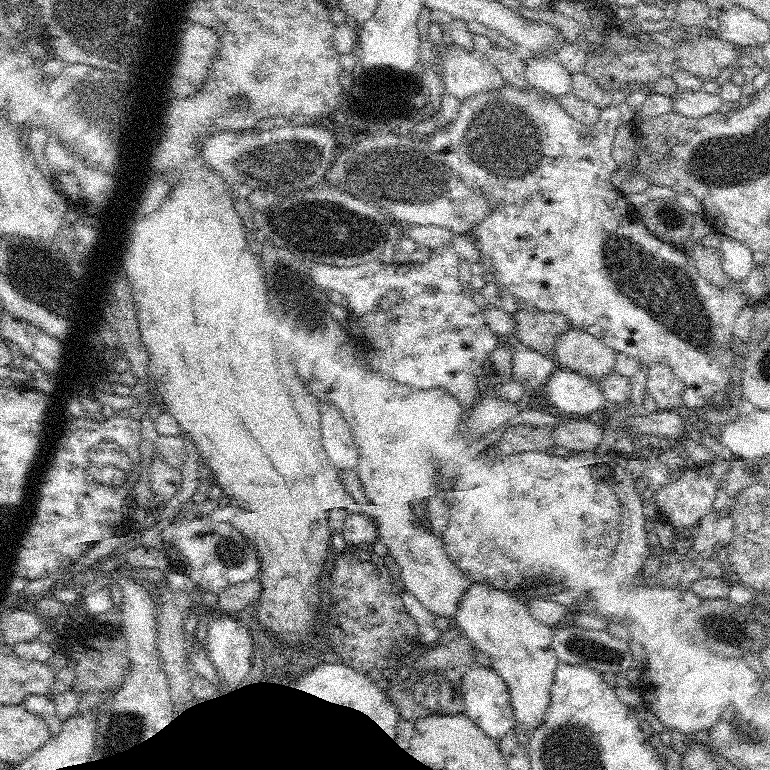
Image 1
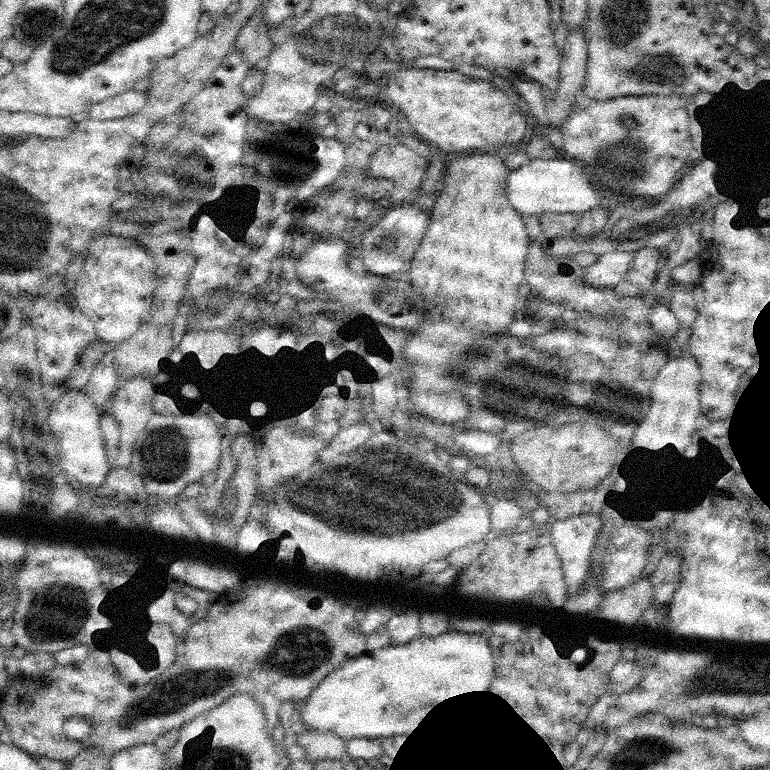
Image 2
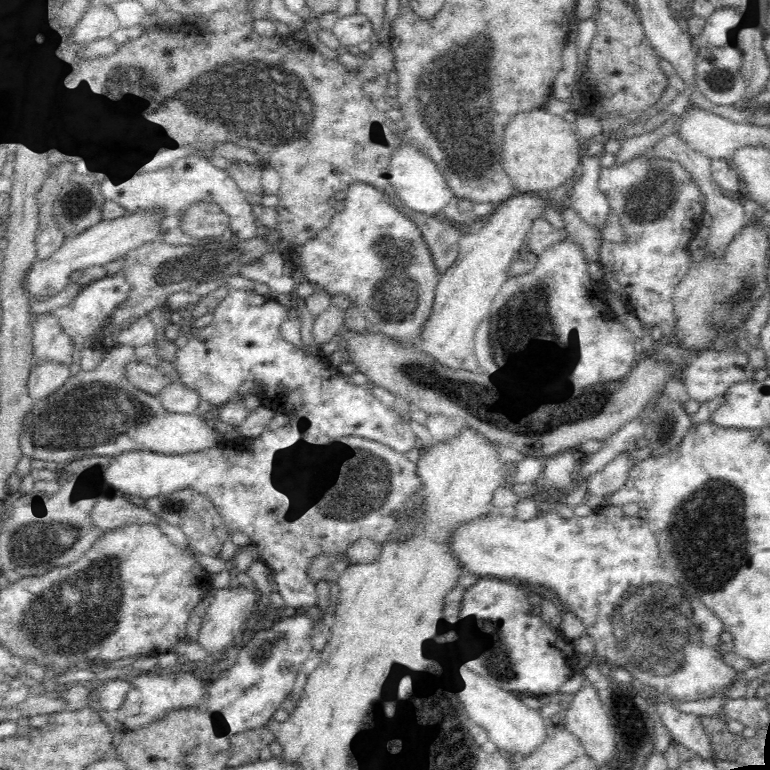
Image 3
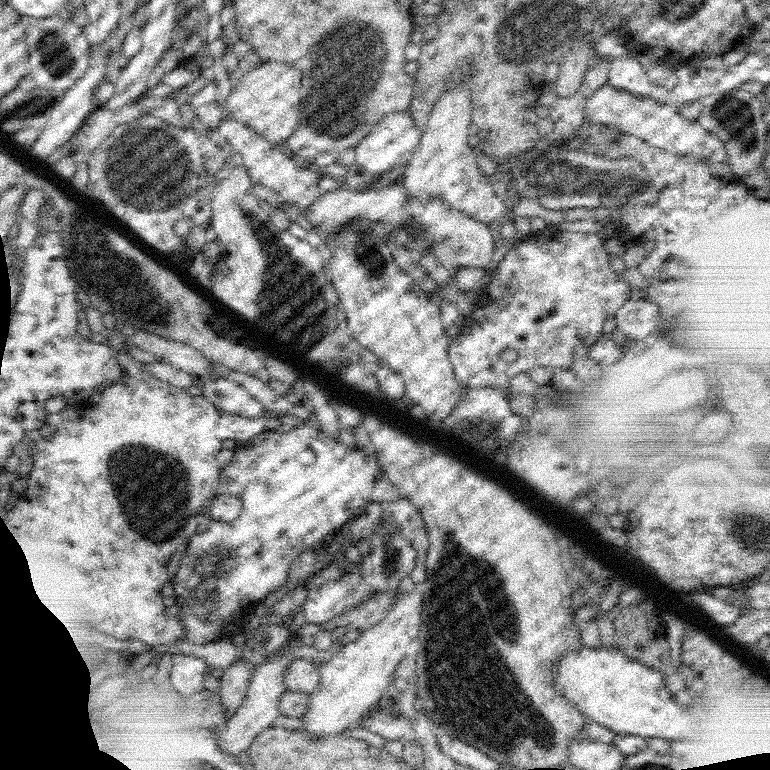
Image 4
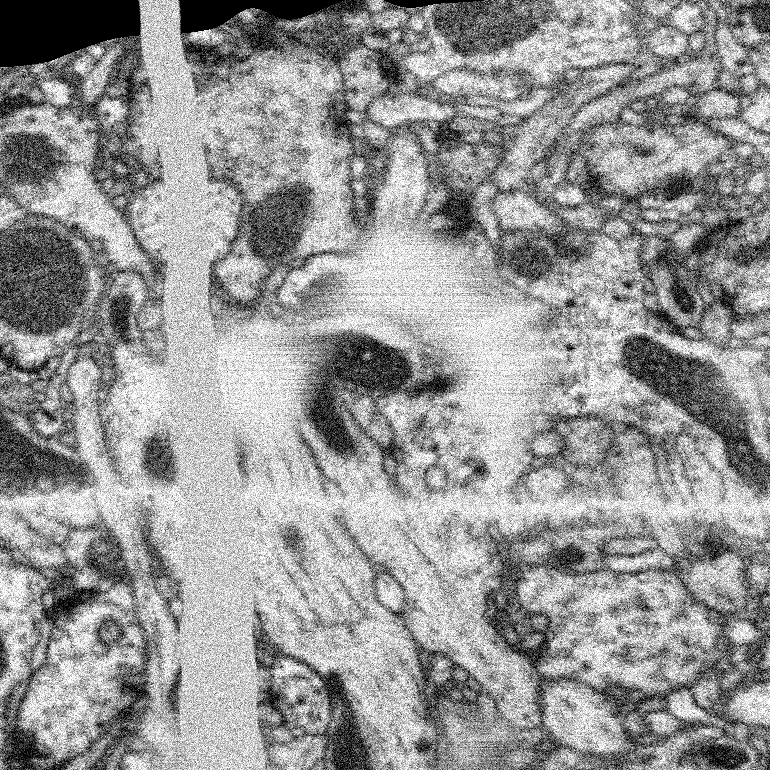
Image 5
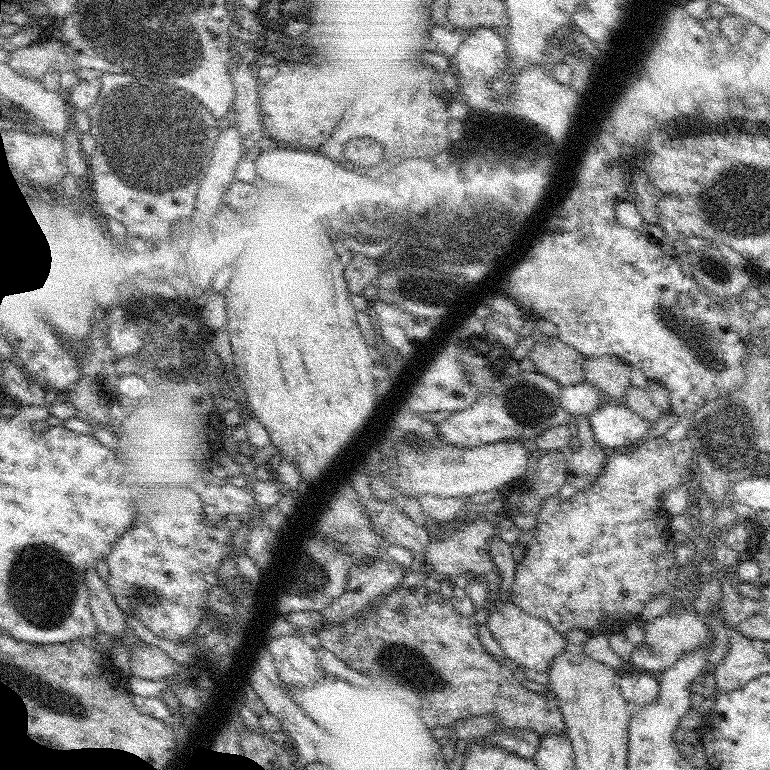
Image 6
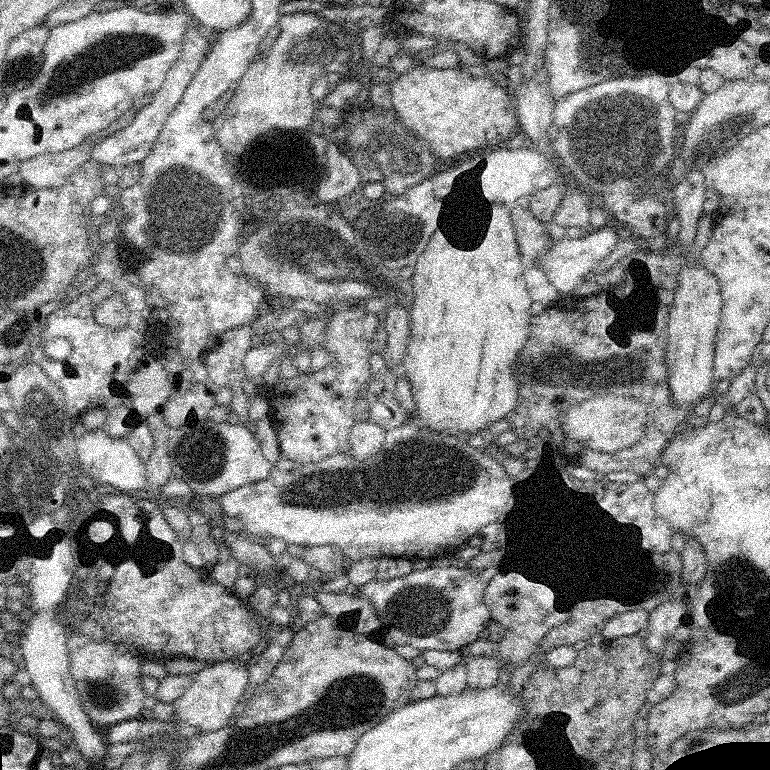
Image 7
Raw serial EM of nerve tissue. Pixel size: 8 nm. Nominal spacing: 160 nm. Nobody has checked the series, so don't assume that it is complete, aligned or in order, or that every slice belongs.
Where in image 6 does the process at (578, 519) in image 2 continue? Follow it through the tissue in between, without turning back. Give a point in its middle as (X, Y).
(171, 554)

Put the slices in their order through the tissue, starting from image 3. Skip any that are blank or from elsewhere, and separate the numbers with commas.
3, 4, 5, 1, 6, 7, 2

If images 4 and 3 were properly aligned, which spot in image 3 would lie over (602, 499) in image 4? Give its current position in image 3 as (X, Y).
(227, 555)

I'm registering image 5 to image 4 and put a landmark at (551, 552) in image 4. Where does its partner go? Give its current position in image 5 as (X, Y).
(431, 719)

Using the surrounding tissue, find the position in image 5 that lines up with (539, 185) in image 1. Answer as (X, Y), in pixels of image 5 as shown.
(568, 294)

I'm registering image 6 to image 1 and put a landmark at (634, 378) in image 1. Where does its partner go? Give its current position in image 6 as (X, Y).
(668, 420)

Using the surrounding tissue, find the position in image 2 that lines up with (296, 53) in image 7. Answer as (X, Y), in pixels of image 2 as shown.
(323, 38)

